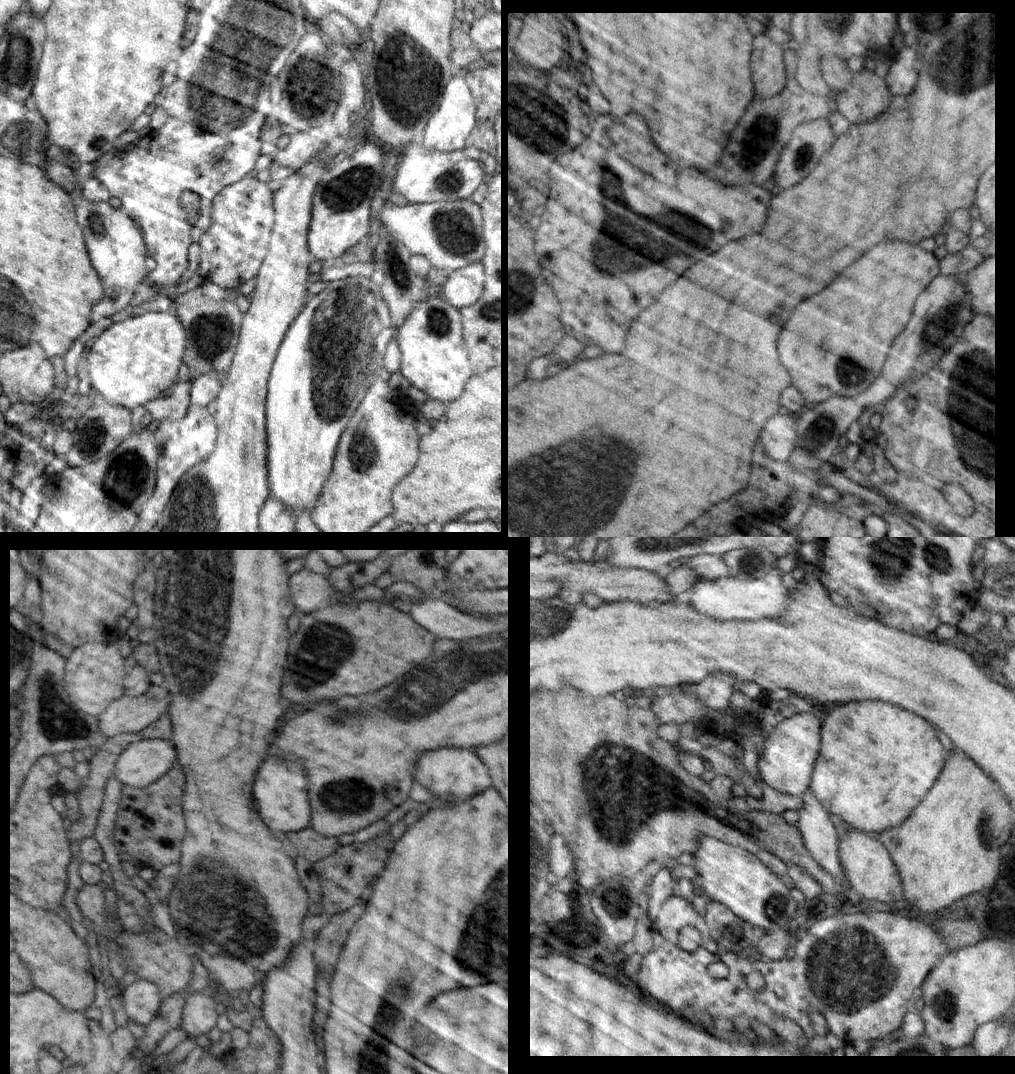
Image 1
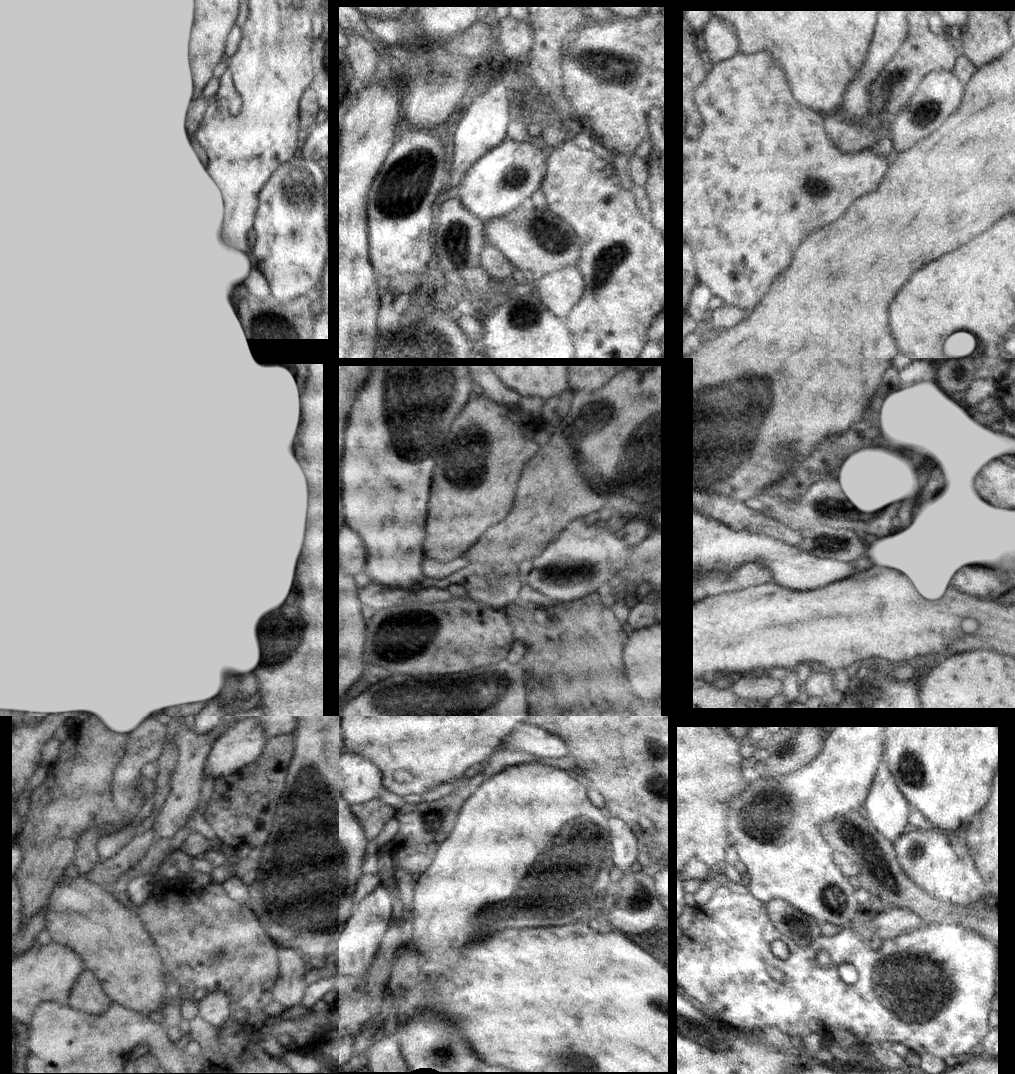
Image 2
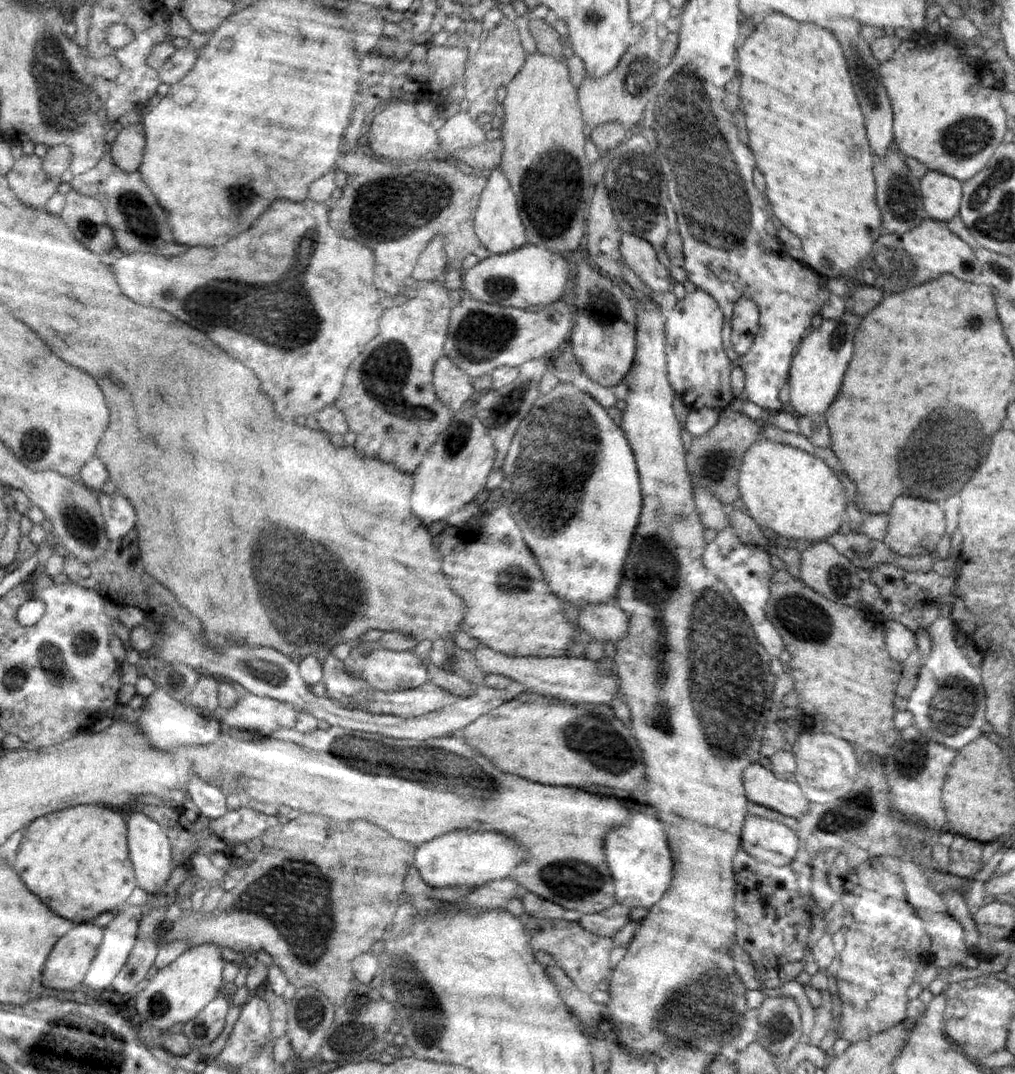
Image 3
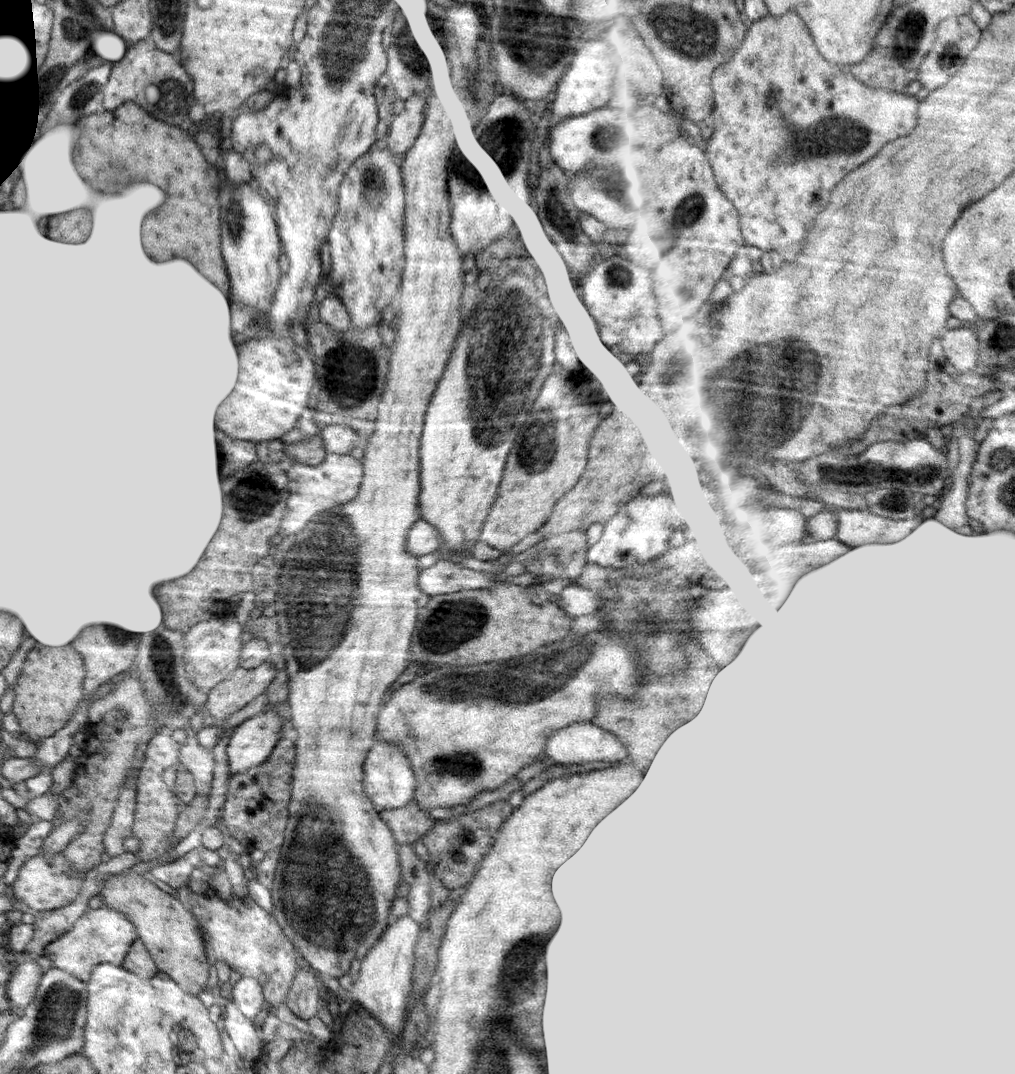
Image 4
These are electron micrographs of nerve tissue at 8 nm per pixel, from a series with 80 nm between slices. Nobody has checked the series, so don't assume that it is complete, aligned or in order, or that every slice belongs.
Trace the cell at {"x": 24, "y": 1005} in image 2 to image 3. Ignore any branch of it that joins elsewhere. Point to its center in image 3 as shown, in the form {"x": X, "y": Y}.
{"x": 934, "y": 1073}

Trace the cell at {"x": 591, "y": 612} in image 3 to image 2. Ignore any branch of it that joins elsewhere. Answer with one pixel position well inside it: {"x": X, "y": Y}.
{"x": 350, "y": 548}

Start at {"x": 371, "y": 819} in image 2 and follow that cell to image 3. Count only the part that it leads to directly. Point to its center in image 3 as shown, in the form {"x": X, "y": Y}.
{"x": 605, "y": 924}

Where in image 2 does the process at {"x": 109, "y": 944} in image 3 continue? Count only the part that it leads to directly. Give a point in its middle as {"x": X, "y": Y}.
{"x": 885, "y": 807}

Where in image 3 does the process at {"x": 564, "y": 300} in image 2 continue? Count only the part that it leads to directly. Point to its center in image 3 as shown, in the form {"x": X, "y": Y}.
{"x": 453, "y": 390}

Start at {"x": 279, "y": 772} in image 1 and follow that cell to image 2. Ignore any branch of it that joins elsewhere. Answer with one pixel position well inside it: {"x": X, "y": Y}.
{"x": 356, "y": 779}

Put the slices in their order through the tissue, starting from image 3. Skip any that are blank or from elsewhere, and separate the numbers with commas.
3, 1, 4, 2

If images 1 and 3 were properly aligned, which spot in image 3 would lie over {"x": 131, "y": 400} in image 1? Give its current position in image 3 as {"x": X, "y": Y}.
{"x": 803, "y": 540}

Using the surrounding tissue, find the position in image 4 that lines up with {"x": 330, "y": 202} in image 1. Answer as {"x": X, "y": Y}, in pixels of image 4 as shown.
{"x": 458, "y": 181}

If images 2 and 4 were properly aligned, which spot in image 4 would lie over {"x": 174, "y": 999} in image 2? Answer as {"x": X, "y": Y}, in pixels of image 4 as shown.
{"x": 211, "y": 981}

